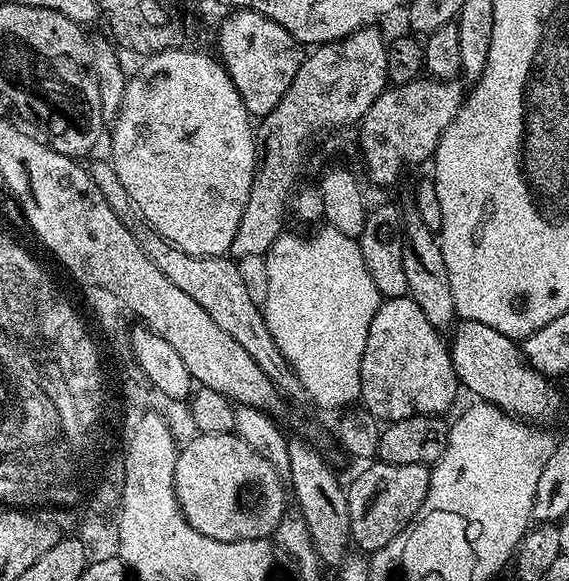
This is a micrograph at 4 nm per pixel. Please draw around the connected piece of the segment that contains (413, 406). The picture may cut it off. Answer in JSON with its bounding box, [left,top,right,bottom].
[360,299,458,421]

